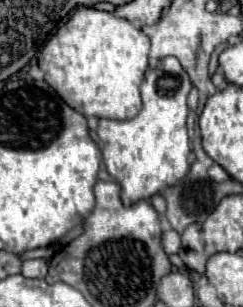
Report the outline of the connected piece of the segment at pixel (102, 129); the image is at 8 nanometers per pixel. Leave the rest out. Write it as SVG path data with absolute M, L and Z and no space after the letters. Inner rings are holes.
M163 58L157 68L147 70L141 84L141 112L131 120L99 120L97 136L103 142L103 162L107 172L119 182L125 206L149 200L167 186L175 186L189 170L187 136L187 94L191 80L177 58Z

